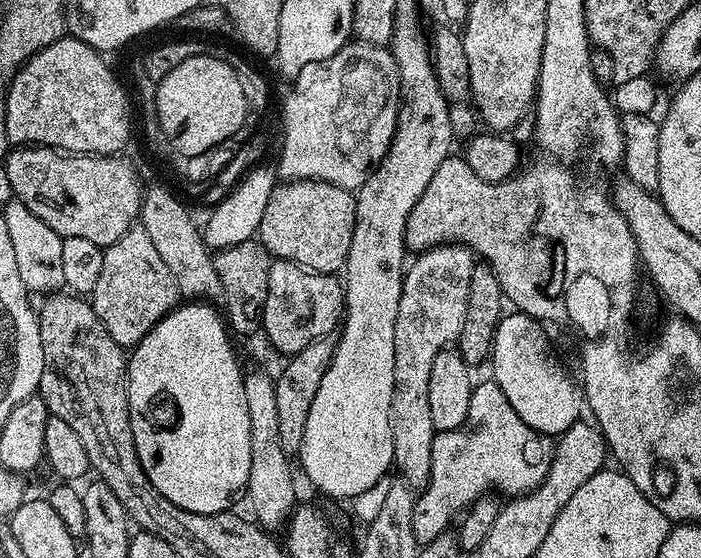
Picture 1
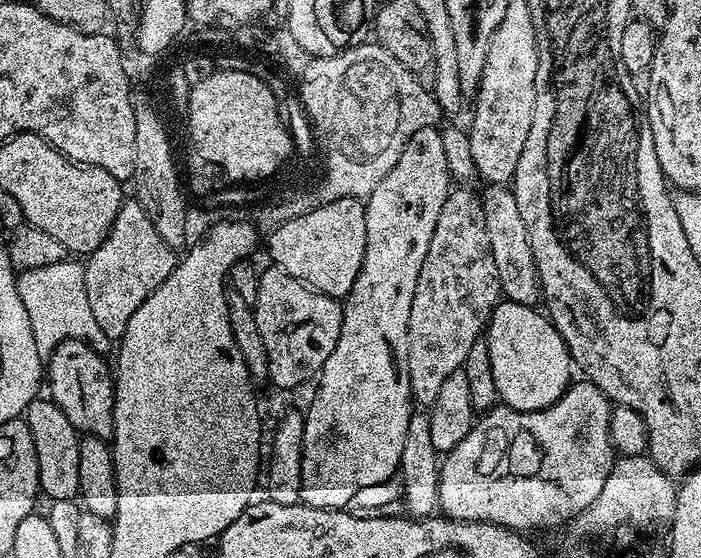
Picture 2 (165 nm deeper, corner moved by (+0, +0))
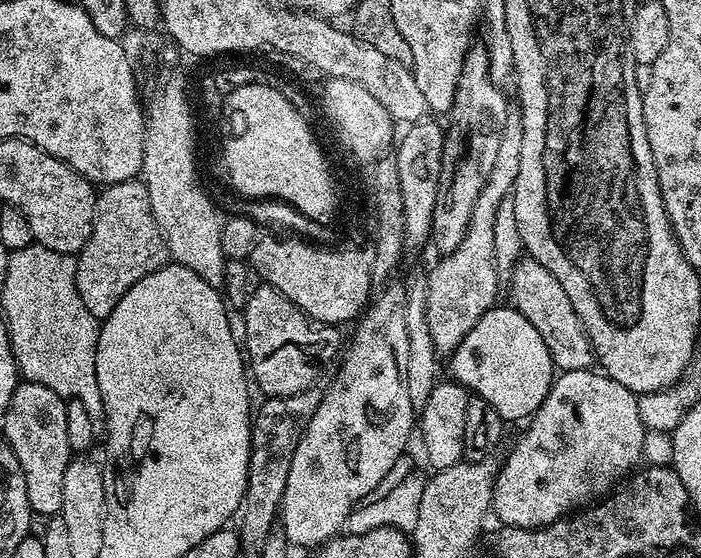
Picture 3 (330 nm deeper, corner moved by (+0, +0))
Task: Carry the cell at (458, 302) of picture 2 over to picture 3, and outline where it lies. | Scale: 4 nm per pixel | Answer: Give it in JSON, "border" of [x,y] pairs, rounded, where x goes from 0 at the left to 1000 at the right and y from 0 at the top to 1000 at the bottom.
{"border":[[[726,199],[722,226],[716,233],[716,254],[710,254],[710,276],[705,289],[705,305],[682,362],[676,362],[676,384],[659,434],[646,452],[629,457],[628,468],[609,489],[608,579],[613,584],[613,600],[622,629],[642,634],[676,591],[676,584],[709,543],[708,529],[713,523],[713,493],[705,448],[705,384],[710,369],[729,346],[730,332],[739,319],[739,290],[745,290],[745,219],[740,199]]]}

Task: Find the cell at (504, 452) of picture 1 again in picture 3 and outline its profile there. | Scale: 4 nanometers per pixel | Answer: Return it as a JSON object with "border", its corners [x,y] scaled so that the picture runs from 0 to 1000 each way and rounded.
{"border":[[[837,659],[799,667],[773,728],[752,754],[753,769],[738,785],[719,833],[712,833],[700,909],[705,925],[715,932],[712,937],[726,946],[776,946],[866,891],[914,830],[919,814],[916,792],[922,769],[910,744],[907,713],[909,704],[893,699],[887,685],[876,685],[860,665]]]}

